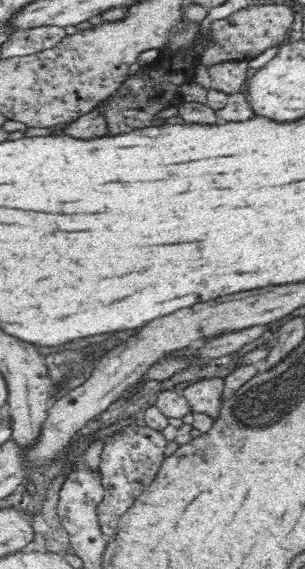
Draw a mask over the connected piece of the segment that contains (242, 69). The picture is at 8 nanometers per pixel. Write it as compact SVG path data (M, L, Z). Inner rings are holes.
M248 60L219 62L209 66L207 70L209 71L209 76L211 78L211 88L228 94L239 93L240 88L246 84L246 78L250 77L250 75L246 73L248 70Z

